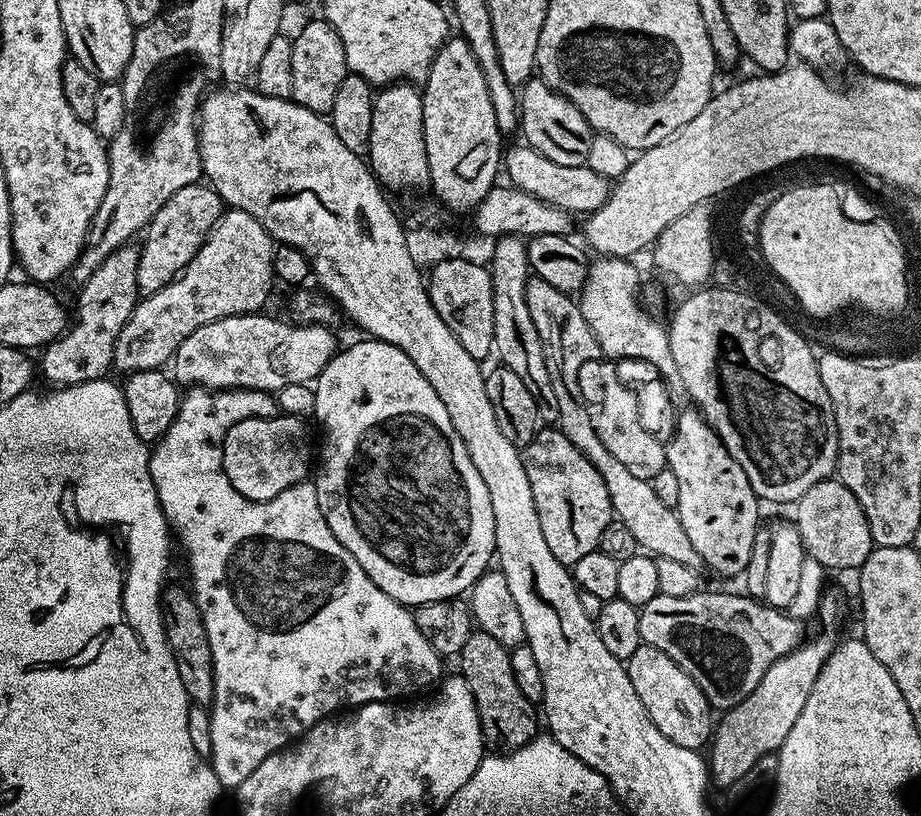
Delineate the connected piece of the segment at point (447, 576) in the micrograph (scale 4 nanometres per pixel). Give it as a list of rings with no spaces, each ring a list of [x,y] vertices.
[[[360,338],[357,344],[349,348],[341,347],[332,361],[322,370],[322,374],[314,381],[316,387],[316,416],[324,427],[324,445],[318,448],[318,467],[314,472],[314,483],[318,494],[318,506],[326,518],[326,526],[338,538],[350,554],[354,554],[354,562],[366,570],[366,578],[382,590],[382,594],[390,594],[400,604],[415,606],[439,600],[454,600],[463,597],[476,583],[476,579],[489,571],[496,555],[496,539],[494,538],[494,510],[490,507],[490,490],[486,490],[486,482],[474,470],[474,462],[470,462],[470,454],[466,454],[466,446],[462,438],[458,438],[458,430],[450,423],[450,414],[446,414],[446,406],[442,406],[442,398],[426,382],[422,370],[410,362],[410,358],[398,346],[387,344],[381,340]]]

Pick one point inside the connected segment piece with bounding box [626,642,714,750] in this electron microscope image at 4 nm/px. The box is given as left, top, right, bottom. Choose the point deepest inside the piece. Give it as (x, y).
(676, 706)

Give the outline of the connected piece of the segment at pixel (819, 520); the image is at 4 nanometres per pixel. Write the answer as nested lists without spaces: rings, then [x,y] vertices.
[[[829,478],[810,486],[810,490],[806,490],[806,494],[802,494],[800,499],[795,501],[795,508],[794,523],[802,538],[804,551],[825,570],[859,570],[862,562],[870,558],[874,547],[870,522],[866,522],[866,514],[858,498],[854,498],[854,494],[850,494],[850,490],[846,490],[846,486],[840,483],[839,479]]]

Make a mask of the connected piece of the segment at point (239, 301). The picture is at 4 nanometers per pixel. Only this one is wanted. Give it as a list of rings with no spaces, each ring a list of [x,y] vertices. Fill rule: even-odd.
[[[228,208],[220,215],[220,220],[214,226],[214,230],[206,238],[206,242],[190,258],[188,265],[178,273],[158,294],[150,294],[143,297],[137,303],[136,309],[130,314],[126,326],[122,326],[122,334],[118,334],[118,342],[114,346],[114,358],[112,367],[118,373],[131,374],[150,370],[151,368],[163,369],[175,357],[178,346],[198,326],[206,326],[215,320],[221,320],[227,316],[247,316],[261,311],[260,308],[268,300],[268,291],[274,285],[274,273],[272,270],[272,259],[276,253],[277,245],[272,235],[269,234],[258,222],[258,218],[250,218],[237,208]]]

